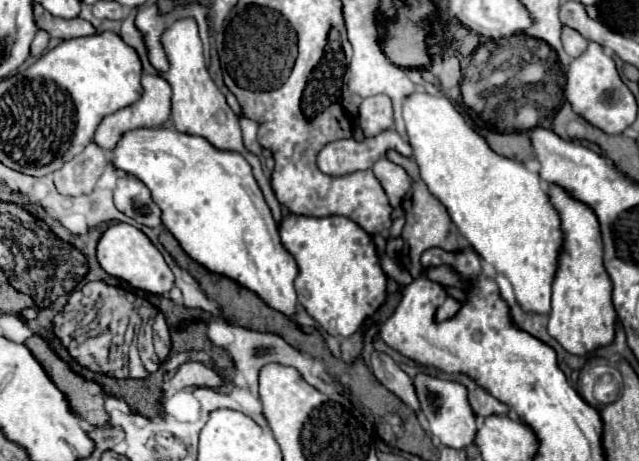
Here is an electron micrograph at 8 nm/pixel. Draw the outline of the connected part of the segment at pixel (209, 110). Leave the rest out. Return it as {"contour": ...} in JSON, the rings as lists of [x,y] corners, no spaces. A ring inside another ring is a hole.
{"contour":[[[178,19],[178,21],[174,21],[172,27],[168,27],[162,33],[160,43],[162,43],[166,59],[170,63],[168,73],[160,73],[160,75],[164,79],[168,79],[168,83],[172,87],[172,121],[174,121],[176,129],[186,133],[186,135],[200,135],[200,137],[208,139],[212,145],[216,145],[218,149],[238,151],[252,165],[254,177],[262,181],[262,191],[264,191],[266,203],[268,203],[274,219],[280,221],[282,219],[282,207],[280,207],[280,203],[278,203],[278,199],[276,199],[276,195],[274,195],[274,191],[270,187],[270,181],[264,177],[258,157],[244,147],[242,131],[240,131],[240,125],[238,125],[238,117],[232,113],[232,109],[228,107],[224,95],[220,93],[220,89],[214,85],[214,81],[208,75],[208,69],[206,69],[206,63],[204,63],[204,55],[202,55],[202,41],[200,41],[200,35],[198,35],[198,23],[194,19]],[[218,109],[226,111],[228,119],[226,119],[224,125],[220,125],[216,121],[216,111]]]}

